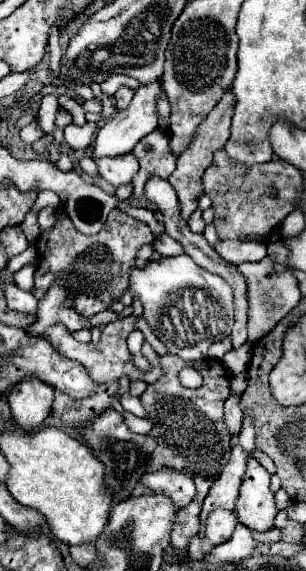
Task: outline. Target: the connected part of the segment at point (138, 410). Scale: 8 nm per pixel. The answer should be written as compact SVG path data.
M125 392L119 400L121 400L121 406L123 406L125 410L129 410L129 412L133 412L135 416L141 416L141 418L145 416L145 410L143 410L139 398L135 398L135 396L131 396L129 392Z

